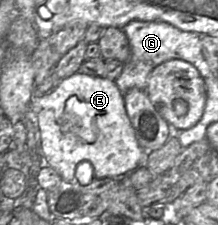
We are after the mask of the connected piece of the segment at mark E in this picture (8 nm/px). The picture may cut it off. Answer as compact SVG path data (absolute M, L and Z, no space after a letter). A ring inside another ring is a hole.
M76 72L76 73L72 74L71 76L66 77L63 80L61 80L50 92L46 93L45 95L43 95L43 96L34 96L33 95L31 98L31 101L30 101L30 109L32 109L38 115L39 129L40 129L40 133L41 133L41 147L42 147L42 154L43 154L43 159L45 161L45 164L54 168L60 174L60 176L62 177L62 179L64 181L71 182L71 183L77 182L76 169L77 169L77 166L82 162L89 162L91 164L92 169L93 169L93 177L95 177L95 178L102 179L102 178L111 178L111 177L118 177L118 176L127 176L129 173L136 170L140 166L140 160L145 153L151 153L151 152L145 152L140 147L140 145L137 141L136 135L135 135L135 131L131 125L131 122L129 120L129 117L128 117L126 109L125 109L124 96L120 92L115 81L109 80L107 78L102 78L102 77L98 77L98 76L90 76L90 75Z

